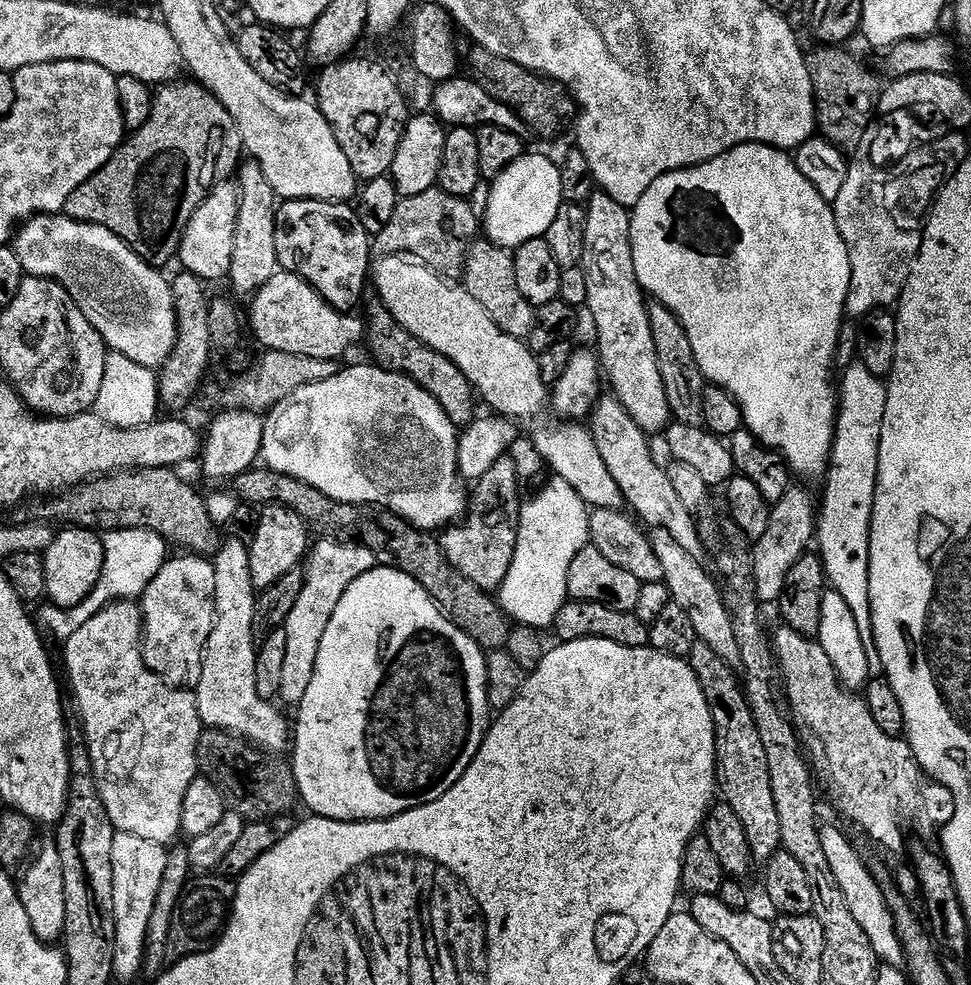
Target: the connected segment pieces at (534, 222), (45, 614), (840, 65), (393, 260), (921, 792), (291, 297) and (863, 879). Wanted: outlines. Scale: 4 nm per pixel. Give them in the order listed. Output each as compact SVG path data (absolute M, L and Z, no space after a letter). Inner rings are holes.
M529 151L502 170L491 181L488 205L482 208L482 232L500 248L515 250L526 242L547 237L556 209L565 203L559 163Z
M131 528L130 530L114 530L103 533L104 565L101 568L100 577L96 587L80 605L73 608L57 608L55 604L48 602L43 605L38 624L49 637L53 636L57 642L70 639L94 614L98 614L103 608L117 600L135 601L143 597L146 586L154 582L158 570L162 570L165 560L170 556L170 545L167 540L162 539L145 528ZM169 551L169 552L168 552ZM48 632L49 633L48 633Z
M816 46L813 52L807 53L808 69L812 75L814 98L816 99L816 126L819 135L829 140L834 147L845 154L855 153L862 142L862 134L872 125L874 113L878 108L878 101L882 91L882 80L879 80L862 61L851 56L844 46Z
M381 255L370 269L371 287L376 287L375 295L386 306L389 314L406 331L414 334L414 338L438 350L438 354L450 358L450 362L454 362L454 366L458 366L458 370L466 374L475 395L479 399L481 396L492 407L489 409L493 413L513 422L521 422L520 420L528 420L531 416L540 416L544 411L549 411L550 388L544 383L538 370L536 356L530 351L527 343L503 332L494 322L494 318L490 318L490 314L486 314L486 310L482 310L482 306L474 302L474 298L463 286L459 283L447 284L444 280L447 279L442 278L441 273L429 268L428 265L413 262L403 255Z
M780 626L776 636L774 632L771 637L770 643L778 661L783 687L786 689L787 707L798 721L799 727L808 731L808 736L812 739L810 756L814 761L815 771L824 775L829 790L840 799L841 810L848 812L849 818L854 820L874 843L881 844L888 852L900 852L904 848L904 832L900 829L903 820L917 820L924 828L943 829L944 825L950 822L950 818L954 818L954 794L924 773L918 758L914 758L914 750L907 739L882 734L878 722L870 718L870 710L864 705L863 699L841 684L819 640L798 634L798 630L793 628Z
M277 270L251 297L248 324L261 349L282 354L302 354L302 358L339 361L366 336L366 324L352 312L340 312L330 306L298 274Z
M824 826L821 827L820 837L822 838L822 850L826 853L827 861L830 862L830 870L834 873L834 878L838 878L838 887L842 890L842 895L846 897L846 906L850 906L850 914L854 914L858 926L862 926L862 931L866 934L877 961L881 965L889 964L903 969L906 964L904 947L898 938L894 914L886 902L880 884L872 877L869 863L865 863L860 857L859 850L848 841L846 833Z

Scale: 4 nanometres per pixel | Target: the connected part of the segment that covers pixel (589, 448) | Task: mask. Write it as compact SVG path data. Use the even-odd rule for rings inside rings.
M556 422L560 424L540 424L530 433L532 445L536 448L541 461L552 467L555 475L566 478L574 490L582 497L585 504L593 509L625 507L622 490L618 490L618 482L610 478L610 470L606 470L606 462L602 462L602 454L598 454L598 446L594 446L591 431L580 422Z

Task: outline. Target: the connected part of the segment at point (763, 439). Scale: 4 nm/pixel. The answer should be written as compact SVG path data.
M743 144L710 162L695 164L692 168L683 168L658 178L658 182L642 194L630 215L634 274L638 274L640 287L655 303L668 308L679 318L686 330L686 338L690 338L692 353L705 381L722 386L734 397L744 415L744 428L765 448L779 452L797 477L823 477L828 471L832 443L836 437L838 388L834 380L832 384L832 372L840 325L846 320L846 294L850 290L850 254L846 250L846 242L842 242L840 237L833 205L822 198L814 186L810 186L809 180L802 170L798 170L795 159L787 151L771 148L768 144Z

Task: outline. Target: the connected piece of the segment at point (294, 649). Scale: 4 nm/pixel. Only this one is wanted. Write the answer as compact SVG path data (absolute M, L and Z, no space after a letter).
M320 538L311 545L302 594L298 594L298 602L294 602L294 610L290 610L284 619L282 629L286 634L286 663L282 666L281 701L299 706L302 698L306 698L310 678L314 678L314 662L318 662L322 634L326 634L326 626L330 626L330 618L334 618L334 610L338 610L338 602L342 602L342 594L346 594L350 582L362 578L362 574L377 567L377 564L376 556L361 544L339 544L337 540Z

